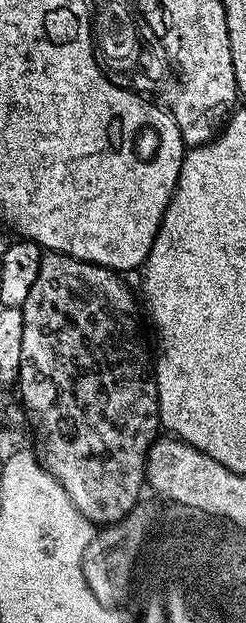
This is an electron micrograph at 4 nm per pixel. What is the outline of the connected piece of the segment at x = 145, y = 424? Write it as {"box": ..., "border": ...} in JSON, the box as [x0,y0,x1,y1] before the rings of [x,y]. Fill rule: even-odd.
{"box":[16,252,161,527],"border":[[[46,252],[41,258],[39,275],[35,275],[35,283],[31,286],[31,295],[27,295],[27,299],[20,307],[23,315],[23,359],[19,363],[16,384],[21,385],[19,400],[26,414],[37,424],[37,429],[45,440],[35,446],[35,452],[41,466],[60,483],[63,491],[67,491],[71,503],[75,503],[78,511],[97,527],[115,525],[138,508],[137,500],[141,497],[141,485],[143,489],[146,484],[145,458],[149,456],[149,449],[161,431],[155,361],[149,355],[149,345],[141,325],[141,309],[137,306],[137,297],[121,277],[124,276],[120,272],[102,265],[80,261],[65,253]],[[82,433],[84,441],[69,441],[70,437],[79,437]]]}

